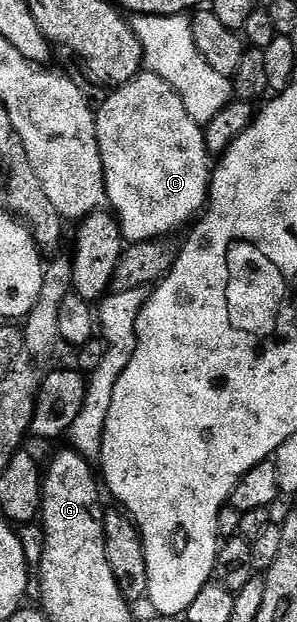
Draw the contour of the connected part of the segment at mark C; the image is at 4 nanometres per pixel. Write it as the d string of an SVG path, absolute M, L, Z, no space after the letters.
M144 70L127 83L114 88L106 104L95 113L95 128L97 145L101 149L107 202L117 216L128 244L174 236L174 231L181 230L183 226L186 228L206 208L213 159L207 150L204 128L189 117L189 109L185 109L181 97L160 75Z

